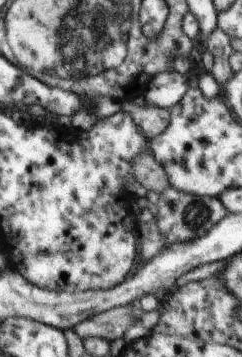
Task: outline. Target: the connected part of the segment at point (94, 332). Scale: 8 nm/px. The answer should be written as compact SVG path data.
M134 302L133 306L128 304L112 307L78 323L73 330L82 337L82 340L98 336L112 341L114 338L122 337L128 325L135 323L142 313L143 310L138 306L138 302Z

